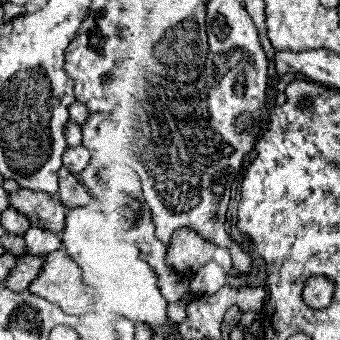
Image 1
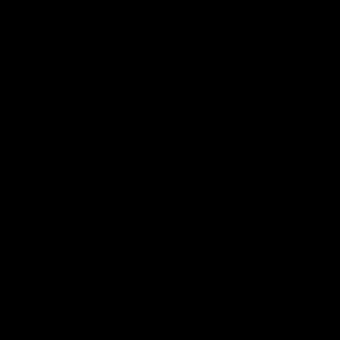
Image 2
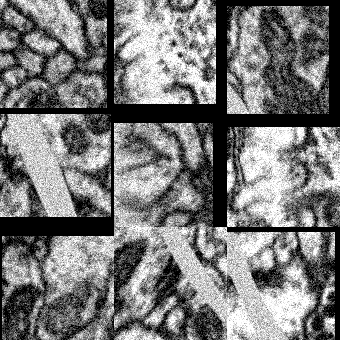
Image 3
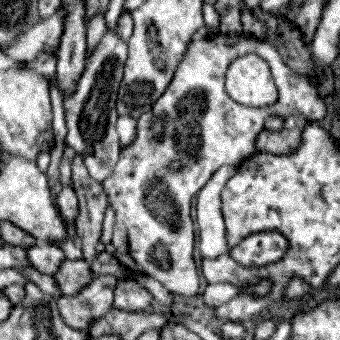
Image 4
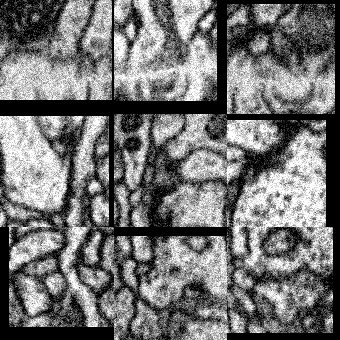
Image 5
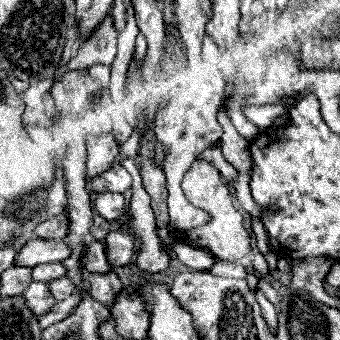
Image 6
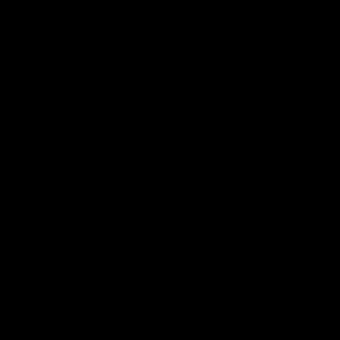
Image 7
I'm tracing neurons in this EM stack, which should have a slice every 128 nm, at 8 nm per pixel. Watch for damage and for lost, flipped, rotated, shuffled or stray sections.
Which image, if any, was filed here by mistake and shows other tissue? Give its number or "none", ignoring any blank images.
none

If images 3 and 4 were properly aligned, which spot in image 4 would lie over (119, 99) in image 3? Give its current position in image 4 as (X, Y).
(203, 221)

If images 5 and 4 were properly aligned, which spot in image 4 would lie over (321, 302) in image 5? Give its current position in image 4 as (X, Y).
(308, 305)

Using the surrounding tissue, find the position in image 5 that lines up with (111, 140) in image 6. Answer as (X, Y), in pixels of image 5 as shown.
(126, 151)

